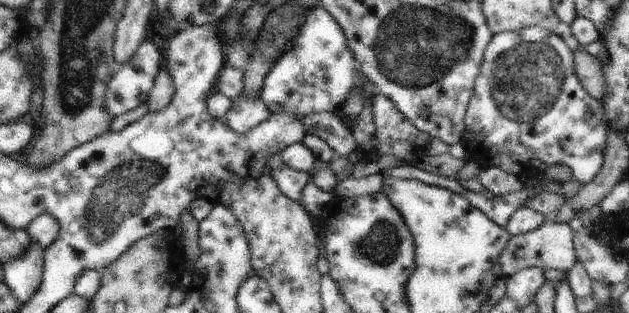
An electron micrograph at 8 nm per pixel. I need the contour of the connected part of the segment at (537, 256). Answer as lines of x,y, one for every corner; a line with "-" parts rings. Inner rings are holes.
544,221
537,229
524,234
510,236
500,257
502,273
505,277
525,268
536,267
542,270
560,269
568,272
577,261
574,248
574,232
568,223

